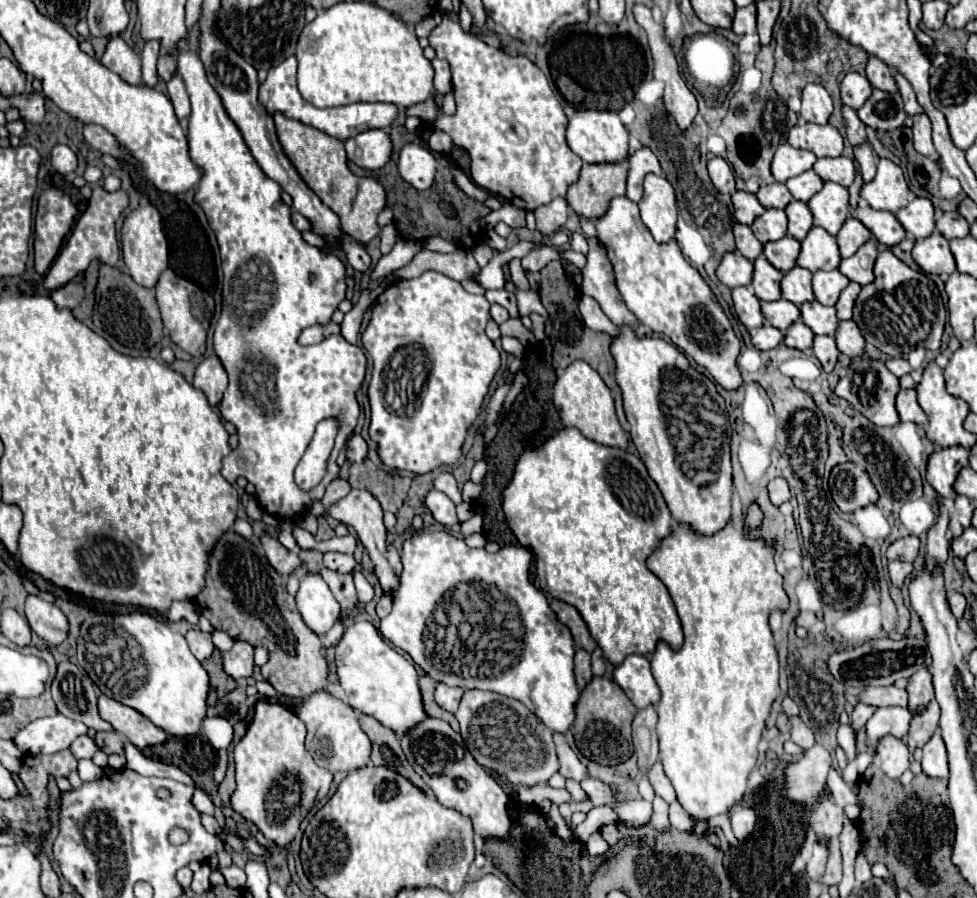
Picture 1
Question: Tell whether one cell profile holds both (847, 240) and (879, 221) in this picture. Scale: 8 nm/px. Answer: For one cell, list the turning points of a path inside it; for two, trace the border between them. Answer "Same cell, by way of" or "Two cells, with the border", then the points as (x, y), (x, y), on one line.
Two cells, with the border (856, 217), (870, 230), (873, 236)

